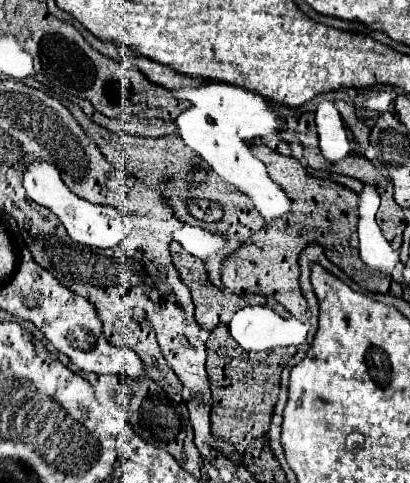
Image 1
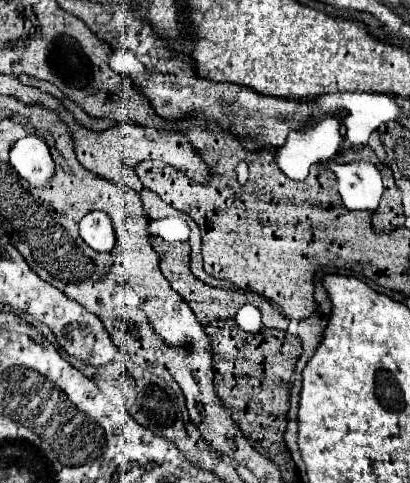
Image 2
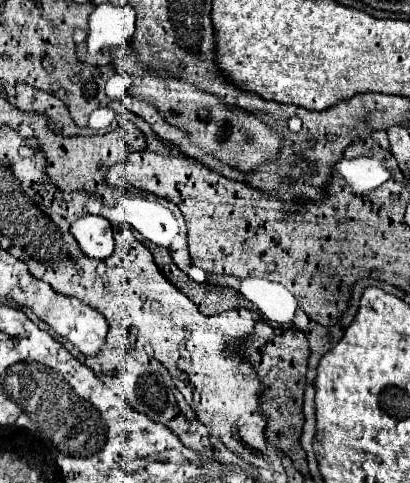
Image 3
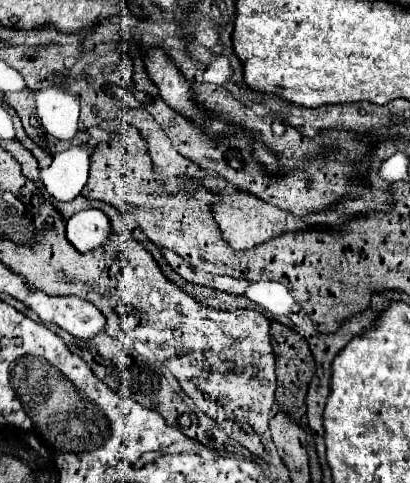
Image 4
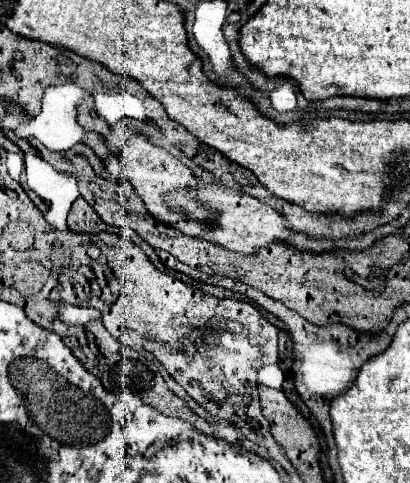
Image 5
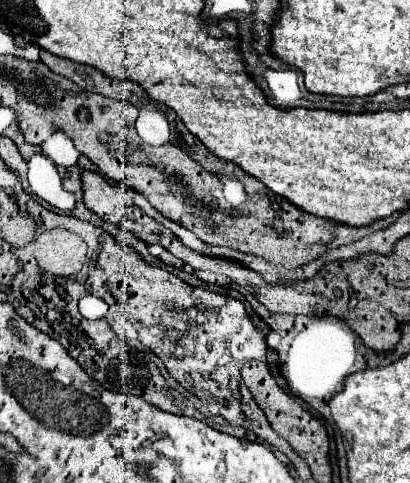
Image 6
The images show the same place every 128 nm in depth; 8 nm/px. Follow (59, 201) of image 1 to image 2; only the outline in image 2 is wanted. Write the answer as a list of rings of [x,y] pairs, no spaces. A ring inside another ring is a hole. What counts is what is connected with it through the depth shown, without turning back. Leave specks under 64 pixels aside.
[[[20,138],[10,150],[10,164],[32,188],[44,188],[54,176],[54,160],[48,146],[36,138]],[[102,210],[88,212],[80,220],[80,236],[90,248],[94,248],[98,252],[108,252],[114,248],[114,242],[116,242],[114,222]]]

